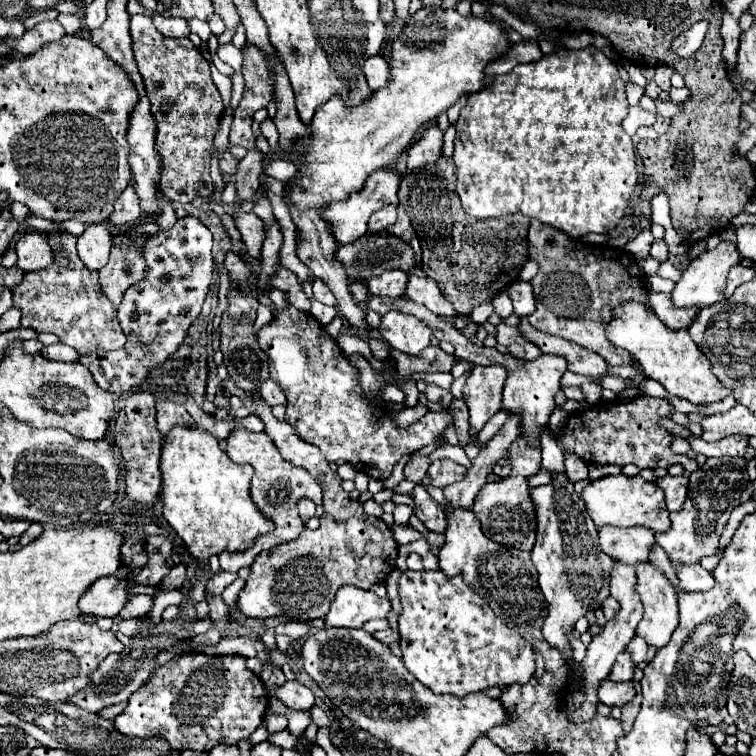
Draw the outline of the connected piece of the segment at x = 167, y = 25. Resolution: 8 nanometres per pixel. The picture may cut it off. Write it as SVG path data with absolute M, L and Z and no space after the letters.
M154 16L152 22L154 22L154 26L158 28L158 32L164 34L164 36L180 38L180 36L188 36L188 34L190 34L188 22L186 22L184 18L164 18L164 16Z

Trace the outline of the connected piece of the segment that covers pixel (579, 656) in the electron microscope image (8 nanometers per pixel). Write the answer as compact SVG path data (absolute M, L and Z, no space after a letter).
M572 632L568 633L568 639L572 648L573 659L577 663L581 662L586 656L587 647L581 642L579 638L575 638L572 635Z

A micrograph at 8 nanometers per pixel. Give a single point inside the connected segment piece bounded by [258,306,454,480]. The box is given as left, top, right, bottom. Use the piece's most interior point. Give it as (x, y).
(324, 404)

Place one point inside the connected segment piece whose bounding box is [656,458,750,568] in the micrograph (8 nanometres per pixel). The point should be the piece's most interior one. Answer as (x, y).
(695, 531)

